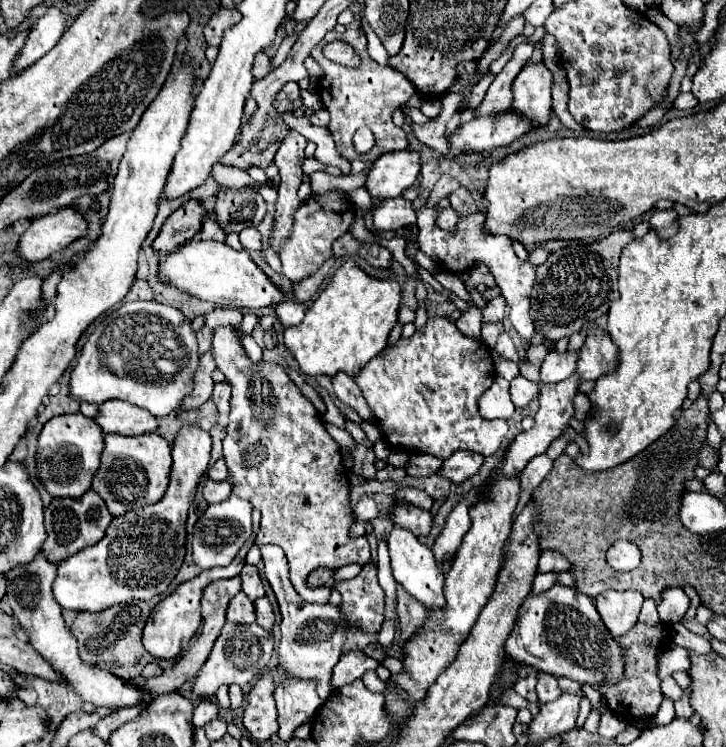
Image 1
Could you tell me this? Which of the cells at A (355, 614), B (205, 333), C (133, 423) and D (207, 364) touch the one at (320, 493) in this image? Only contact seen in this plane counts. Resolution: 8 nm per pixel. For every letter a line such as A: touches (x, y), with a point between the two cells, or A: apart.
A: touches (312, 572)
B: touches (212, 338)
C: apart
D: touches (214, 358)

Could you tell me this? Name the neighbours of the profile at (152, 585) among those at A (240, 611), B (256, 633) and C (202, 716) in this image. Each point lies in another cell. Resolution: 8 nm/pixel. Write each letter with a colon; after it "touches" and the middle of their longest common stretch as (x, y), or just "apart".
A: apart
B: apart
C: apart

